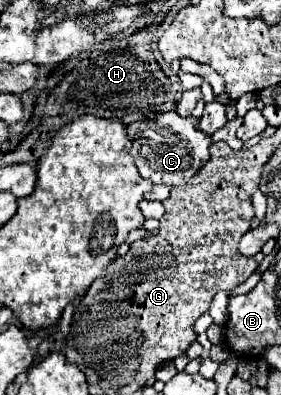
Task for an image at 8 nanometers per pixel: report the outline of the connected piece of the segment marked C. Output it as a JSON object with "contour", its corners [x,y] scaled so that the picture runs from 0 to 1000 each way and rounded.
{"contour":[[[626,281],[562,286],[548,301],[512,301],[470,357],[463,392],[505,448],[548,463],[648,468],[733,413],[747,347],[705,327],[705,296],[648,296]]]}

